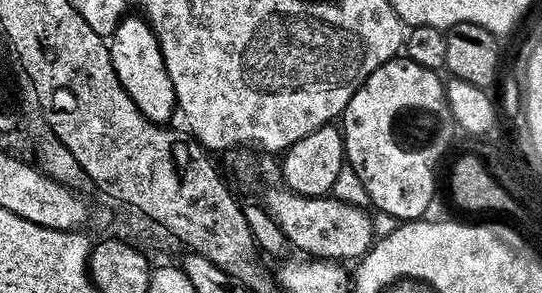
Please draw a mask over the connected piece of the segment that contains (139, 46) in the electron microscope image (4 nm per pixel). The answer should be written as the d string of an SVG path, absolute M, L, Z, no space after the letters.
M123 19L114 32L110 53L116 74L120 78L122 88L130 95L132 102L151 120L153 124L166 126L171 123L174 112L179 111L178 92L170 81L168 66L164 62L162 47L158 35L145 19Z

